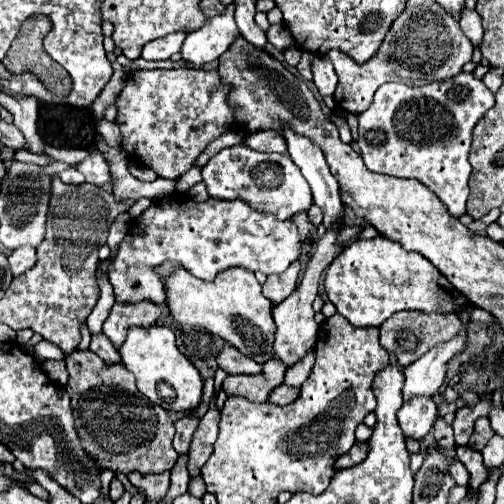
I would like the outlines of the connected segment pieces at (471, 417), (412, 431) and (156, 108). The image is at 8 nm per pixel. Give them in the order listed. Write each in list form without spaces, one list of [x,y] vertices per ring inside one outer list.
[[[484,394],[482,400],[478,402],[478,406],[464,406],[460,412],[456,412],[456,420],[454,420],[452,428],[454,428],[454,438],[456,438],[458,446],[468,444],[472,430],[474,430],[474,422],[488,414],[490,404],[492,404],[492,394]]]
[[[410,400],[398,412],[398,424],[406,438],[422,440],[436,420],[436,402],[428,400]]]
[[[170,68],[170,70],[146,70],[132,72],[126,78],[126,86],[116,98],[116,124],[122,132],[122,148],[128,156],[140,162],[146,168],[152,168],[162,178],[178,178],[194,166],[194,160],[200,152],[226,130],[234,130],[236,122],[232,120],[232,108],[228,108],[226,94],[230,88],[224,88],[218,80],[216,70],[194,70],[194,68]]]

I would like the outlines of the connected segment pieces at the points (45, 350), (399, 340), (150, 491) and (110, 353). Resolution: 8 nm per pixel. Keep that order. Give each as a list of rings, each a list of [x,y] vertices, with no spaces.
[[[42,340],[42,342],[38,342],[34,348],[32,348],[32,352],[34,352],[34,356],[42,362],[42,360],[48,360],[48,358],[64,358],[64,352],[60,352],[60,348],[56,346],[56,344],[52,344],[52,342],[48,342],[48,340]]]
[[[396,312],[392,314],[382,326],[380,326],[380,344],[384,350],[394,354],[402,366],[414,362],[418,356],[426,354],[432,346],[442,344],[456,336],[462,328],[462,322],[458,314],[440,316],[438,312],[424,314],[424,312]]]
[[[170,472],[164,474],[152,474],[152,476],[140,476],[140,474],[130,474],[130,482],[146,492],[148,500],[164,500],[170,488]]]
[[[104,332],[92,334],[90,350],[96,352],[96,354],[98,354],[100,358],[104,358],[106,362],[120,362],[120,354],[118,354],[118,350],[114,348],[114,344],[108,340],[108,336],[106,336]]]

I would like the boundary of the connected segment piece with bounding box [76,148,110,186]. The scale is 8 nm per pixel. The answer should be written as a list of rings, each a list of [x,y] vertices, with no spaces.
[[[90,148],[90,158],[86,158],[84,162],[80,162],[76,168],[86,176],[86,182],[92,182],[96,186],[104,186],[110,180],[110,172],[108,172],[108,164],[104,162],[102,154],[96,148]]]

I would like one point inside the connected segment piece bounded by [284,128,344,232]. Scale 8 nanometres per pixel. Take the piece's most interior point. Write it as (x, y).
(308, 156)

